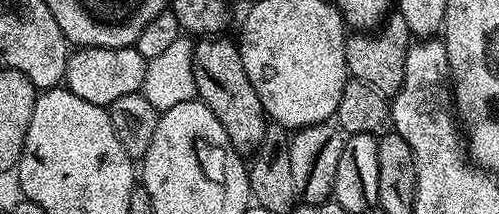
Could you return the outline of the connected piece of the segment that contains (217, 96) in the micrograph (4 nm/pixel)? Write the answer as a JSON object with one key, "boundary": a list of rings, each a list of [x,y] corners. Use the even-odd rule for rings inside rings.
{"boundary":[[[218,34],[201,38],[193,45],[193,73],[197,96],[219,118],[223,130],[227,130],[227,138],[242,154],[252,154],[263,142],[263,134],[267,127],[267,117],[263,110],[263,102],[259,102],[259,94],[255,94],[255,86],[251,86],[251,78],[247,78],[247,70],[243,70],[241,49],[236,43],[224,40]]]}

